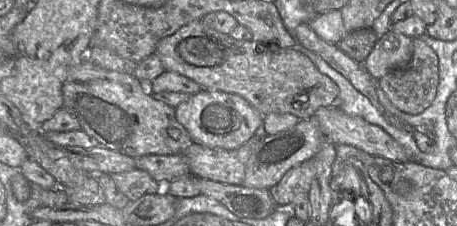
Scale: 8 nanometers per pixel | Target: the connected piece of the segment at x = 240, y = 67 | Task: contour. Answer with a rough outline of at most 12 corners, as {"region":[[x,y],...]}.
{"region":[[194,20],[161,39],[166,71],[304,120],[338,86],[295,49],[261,51]]}

